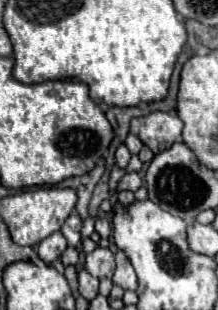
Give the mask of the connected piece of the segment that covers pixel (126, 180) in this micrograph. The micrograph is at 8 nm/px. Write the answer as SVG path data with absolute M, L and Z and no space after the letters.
M131 172L131 174L125 174L123 180L119 182L117 190L131 190L131 192L137 192L137 188L142 186L142 179L139 178L137 172Z

